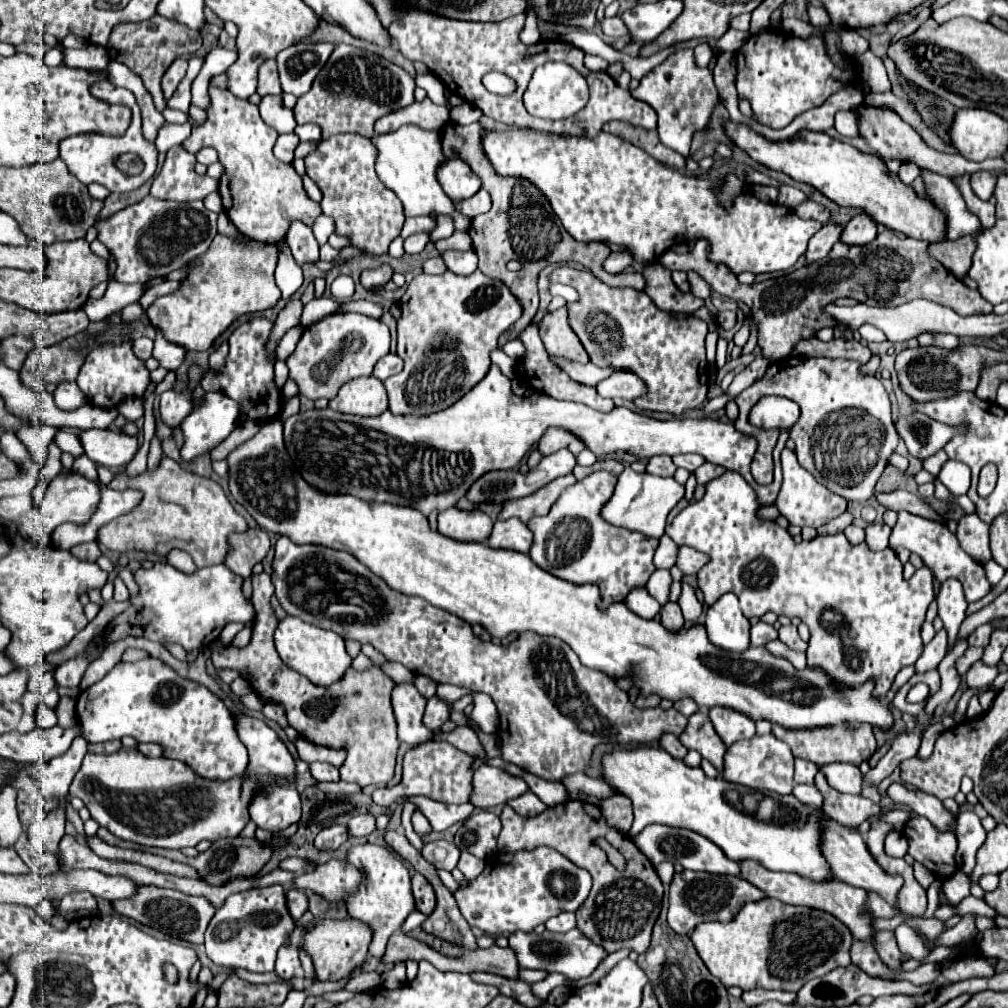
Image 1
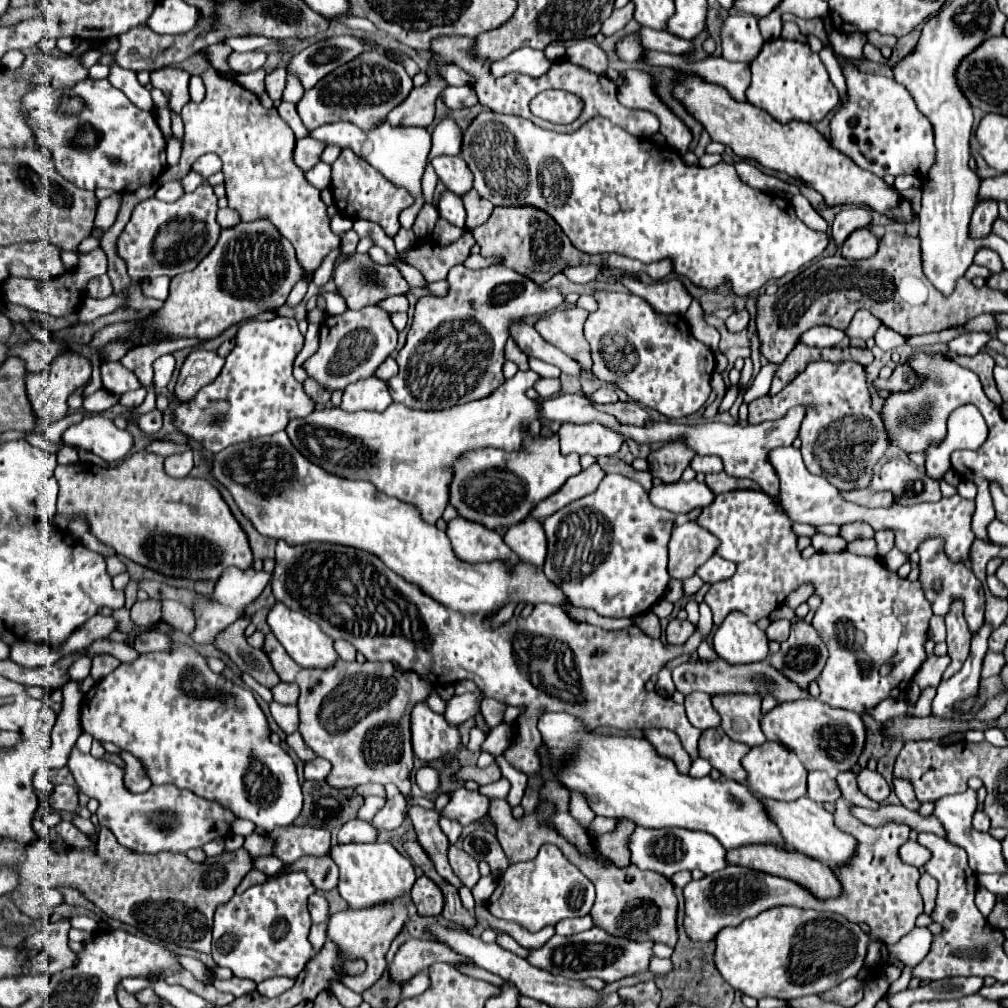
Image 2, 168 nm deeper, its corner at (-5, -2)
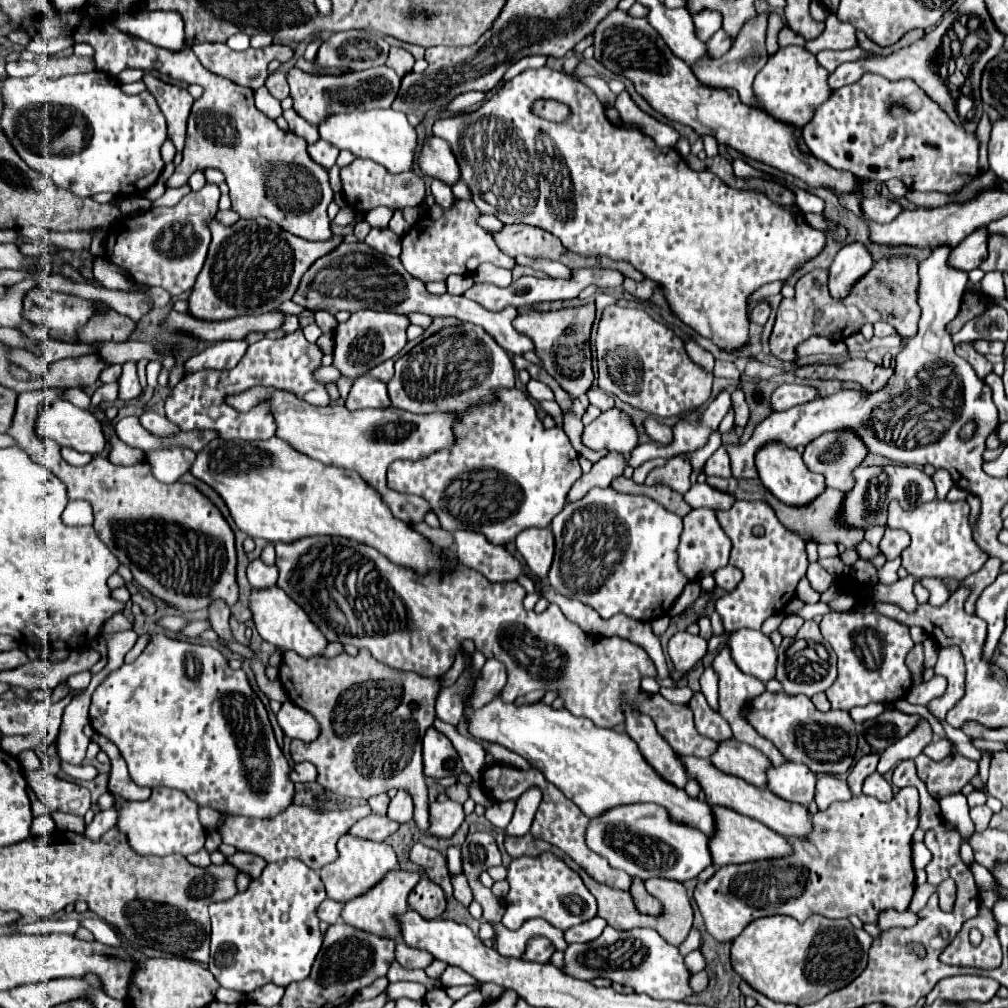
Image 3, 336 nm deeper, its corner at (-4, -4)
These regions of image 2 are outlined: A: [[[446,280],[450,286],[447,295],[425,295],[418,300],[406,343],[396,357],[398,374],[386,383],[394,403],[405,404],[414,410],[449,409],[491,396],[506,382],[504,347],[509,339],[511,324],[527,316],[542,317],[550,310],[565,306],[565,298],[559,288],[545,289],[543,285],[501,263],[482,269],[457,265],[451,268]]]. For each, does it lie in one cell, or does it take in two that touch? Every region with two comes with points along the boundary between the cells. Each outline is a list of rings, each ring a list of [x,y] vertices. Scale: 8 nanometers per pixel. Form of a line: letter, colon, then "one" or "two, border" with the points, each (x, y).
A: one

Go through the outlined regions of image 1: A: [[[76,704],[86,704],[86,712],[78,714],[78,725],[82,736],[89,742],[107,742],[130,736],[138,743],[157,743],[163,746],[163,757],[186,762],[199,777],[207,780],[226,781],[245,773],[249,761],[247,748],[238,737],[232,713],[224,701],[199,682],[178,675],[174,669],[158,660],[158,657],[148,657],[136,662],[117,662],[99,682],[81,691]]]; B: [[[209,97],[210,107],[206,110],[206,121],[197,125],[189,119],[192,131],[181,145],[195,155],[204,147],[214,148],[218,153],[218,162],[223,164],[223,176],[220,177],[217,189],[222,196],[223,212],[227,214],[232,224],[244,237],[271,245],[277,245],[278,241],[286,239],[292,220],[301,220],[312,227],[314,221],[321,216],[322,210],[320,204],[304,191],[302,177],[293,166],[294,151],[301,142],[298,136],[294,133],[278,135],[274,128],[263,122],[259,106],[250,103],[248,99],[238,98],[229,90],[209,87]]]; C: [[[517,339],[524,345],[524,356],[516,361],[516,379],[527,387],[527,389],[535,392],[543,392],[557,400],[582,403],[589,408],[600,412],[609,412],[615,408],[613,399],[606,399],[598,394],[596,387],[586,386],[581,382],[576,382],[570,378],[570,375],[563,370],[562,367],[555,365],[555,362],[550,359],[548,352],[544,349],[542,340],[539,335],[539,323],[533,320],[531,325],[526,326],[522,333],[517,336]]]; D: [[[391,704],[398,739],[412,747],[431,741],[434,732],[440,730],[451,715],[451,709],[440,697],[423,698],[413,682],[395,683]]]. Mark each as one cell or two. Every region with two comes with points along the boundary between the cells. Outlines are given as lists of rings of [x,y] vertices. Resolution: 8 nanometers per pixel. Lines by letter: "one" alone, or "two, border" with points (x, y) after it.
A: one
B: two, border (278, 135), (272, 147), (272, 152), (280, 160), (292, 163)
C: one
D: two, border (427, 699), (421, 722), (434, 731)

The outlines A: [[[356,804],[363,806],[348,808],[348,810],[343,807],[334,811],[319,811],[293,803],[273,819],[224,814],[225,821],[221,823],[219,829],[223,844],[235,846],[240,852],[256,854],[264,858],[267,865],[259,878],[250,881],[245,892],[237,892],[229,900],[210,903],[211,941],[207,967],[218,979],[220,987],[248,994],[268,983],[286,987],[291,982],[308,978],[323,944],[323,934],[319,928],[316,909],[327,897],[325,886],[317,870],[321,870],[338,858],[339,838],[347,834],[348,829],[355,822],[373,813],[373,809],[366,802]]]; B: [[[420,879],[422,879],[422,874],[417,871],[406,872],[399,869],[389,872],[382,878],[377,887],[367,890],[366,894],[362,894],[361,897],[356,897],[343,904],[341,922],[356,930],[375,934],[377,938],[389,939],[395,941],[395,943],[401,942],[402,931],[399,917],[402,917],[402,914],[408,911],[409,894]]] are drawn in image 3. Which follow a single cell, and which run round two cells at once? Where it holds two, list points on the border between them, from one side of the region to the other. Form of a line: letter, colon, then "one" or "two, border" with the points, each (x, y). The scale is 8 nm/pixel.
A: two, border (267, 863), (293, 857), (300, 859), (316, 871)
B: one

